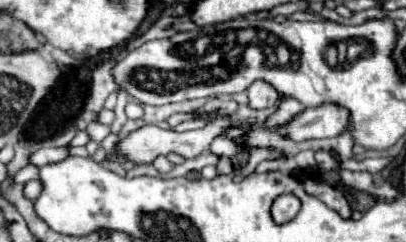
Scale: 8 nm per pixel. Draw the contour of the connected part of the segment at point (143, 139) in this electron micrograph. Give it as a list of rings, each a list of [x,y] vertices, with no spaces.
[[[209,122],[205,128],[201,130],[191,130],[191,132],[175,132],[175,130],[161,130],[157,126],[143,126],[131,134],[127,134],[125,138],[121,138],[117,144],[115,144],[115,152],[119,156],[123,156],[125,160],[137,164],[137,166],[143,166],[143,164],[151,164],[157,156],[167,156],[169,152],[175,152],[175,154],[181,154],[183,158],[195,158],[199,156],[201,152],[205,152],[211,144],[211,140],[215,136],[221,134],[221,122]]]

